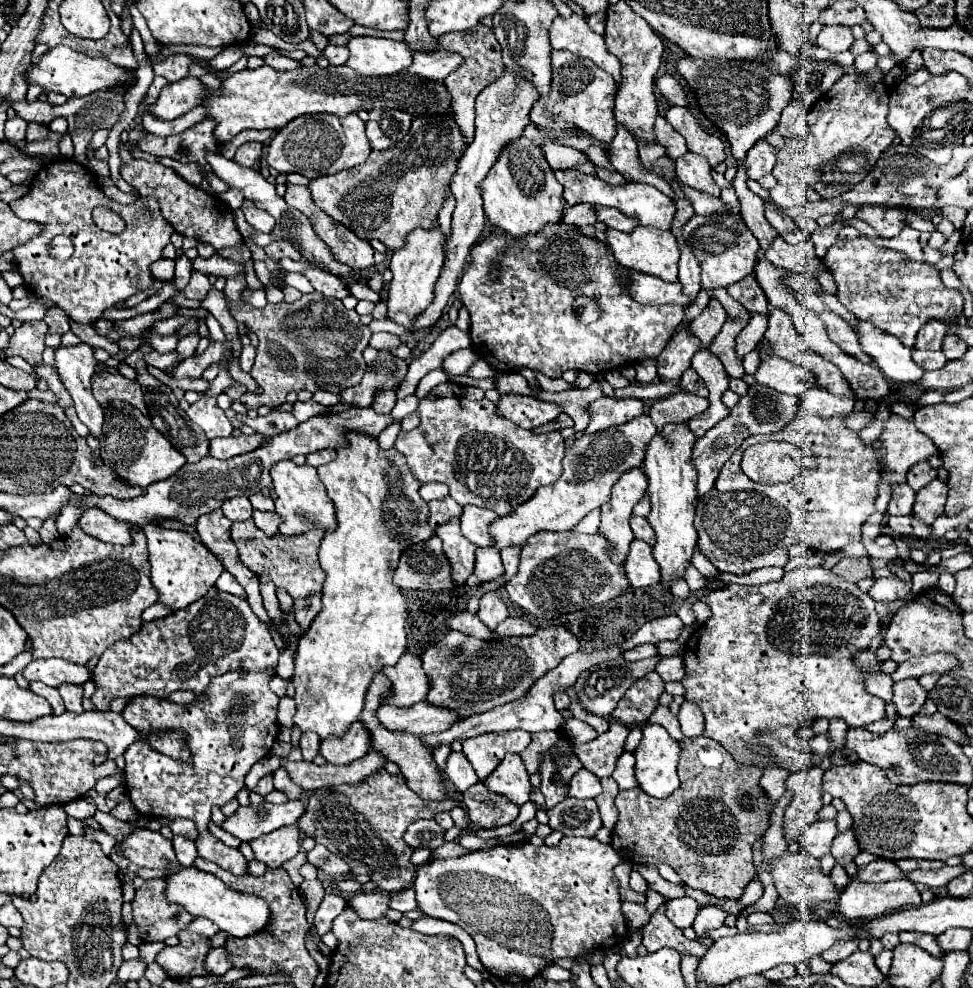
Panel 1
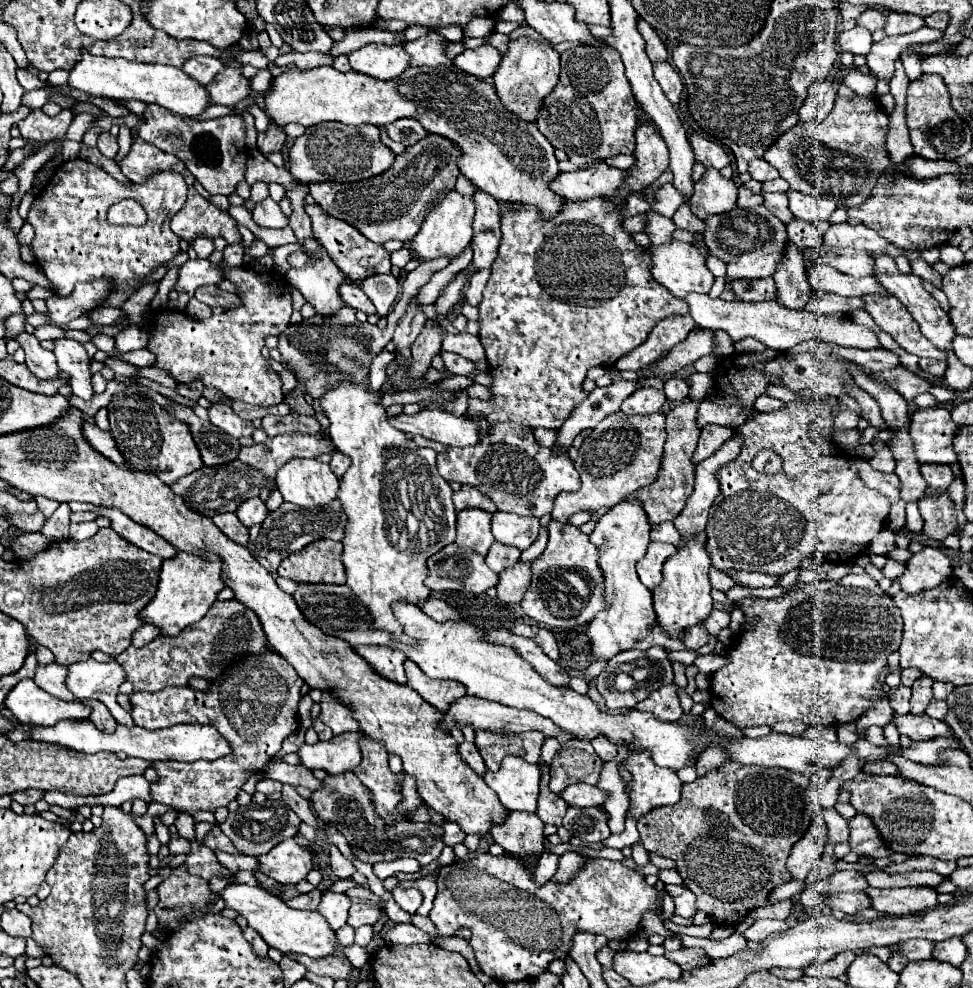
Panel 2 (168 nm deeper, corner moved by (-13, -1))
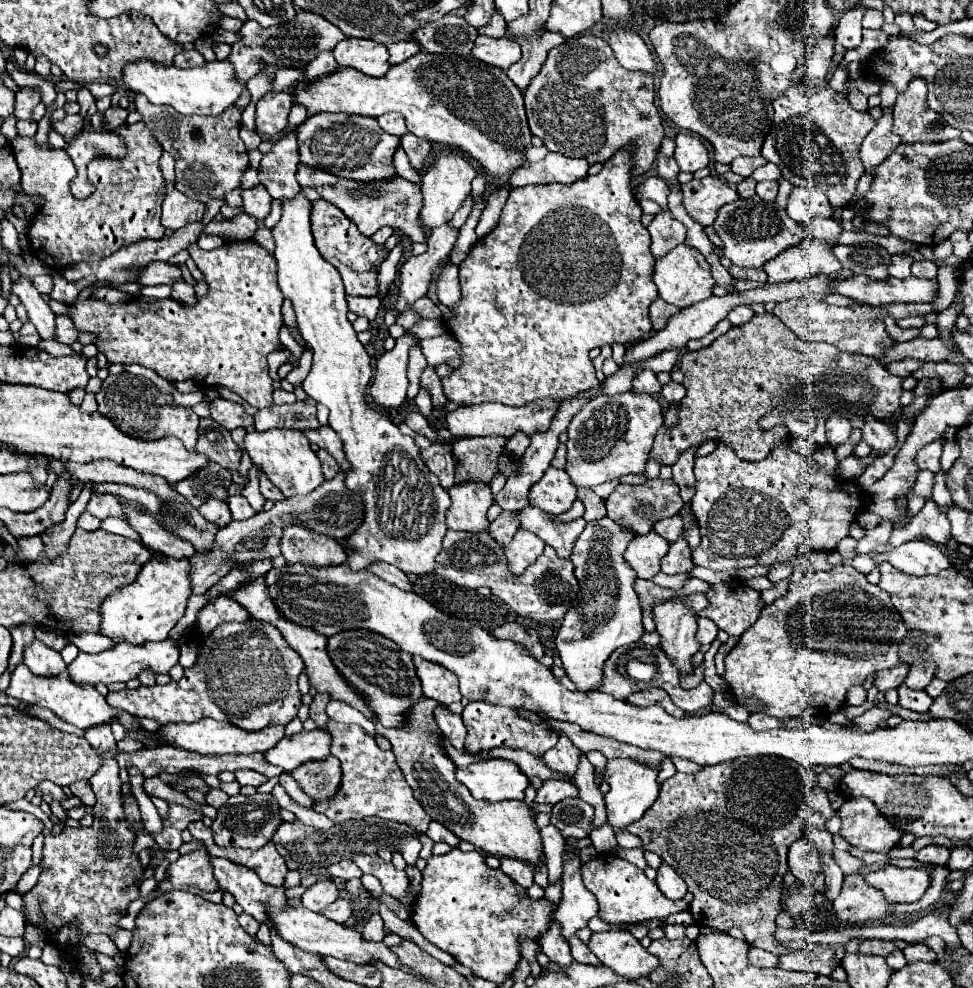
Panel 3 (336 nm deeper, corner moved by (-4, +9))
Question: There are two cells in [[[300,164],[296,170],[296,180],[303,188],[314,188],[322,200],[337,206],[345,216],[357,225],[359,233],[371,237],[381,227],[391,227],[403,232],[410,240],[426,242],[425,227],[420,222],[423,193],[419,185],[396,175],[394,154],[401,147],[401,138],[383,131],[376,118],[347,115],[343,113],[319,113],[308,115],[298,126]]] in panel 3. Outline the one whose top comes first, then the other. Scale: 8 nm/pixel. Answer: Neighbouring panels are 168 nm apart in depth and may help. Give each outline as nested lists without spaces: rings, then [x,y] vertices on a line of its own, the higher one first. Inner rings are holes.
[[[343,113],[308,115],[298,126],[300,163],[334,176],[358,182],[390,181],[395,178],[394,154],[401,138],[383,131],[376,118]]]
[[[298,164],[296,180],[303,188],[314,188],[322,200],[337,206],[345,216],[357,225],[359,233],[371,237],[381,227],[391,227],[403,232],[410,240],[426,242],[425,227],[420,222],[420,212],[423,206],[423,193],[419,185],[413,184],[403,177],[395,175],[390,181],[358,182],[348,178],[334,176],[330,172],[318,170],[307,164]]]

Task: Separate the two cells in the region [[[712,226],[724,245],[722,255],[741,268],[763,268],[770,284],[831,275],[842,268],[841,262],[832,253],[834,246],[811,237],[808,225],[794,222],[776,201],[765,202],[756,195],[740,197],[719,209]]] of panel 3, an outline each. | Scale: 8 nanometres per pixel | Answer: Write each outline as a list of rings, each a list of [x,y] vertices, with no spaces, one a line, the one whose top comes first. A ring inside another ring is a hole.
[[[756,195],[740,197],[736,202],[722,206],[712,226],[724,245],[722,255],[741,268],[762,268],[783,251],[802,245],[811,237],[808,225],[794,222],[776,201],[765,202]]]
[[[810,237],[802,245],[783,251],[762,267],[767,275],[767,283],[779,284],[835,274],[842,268],[842,264],[832,253],[832,248],[834,246],[824,240]]]

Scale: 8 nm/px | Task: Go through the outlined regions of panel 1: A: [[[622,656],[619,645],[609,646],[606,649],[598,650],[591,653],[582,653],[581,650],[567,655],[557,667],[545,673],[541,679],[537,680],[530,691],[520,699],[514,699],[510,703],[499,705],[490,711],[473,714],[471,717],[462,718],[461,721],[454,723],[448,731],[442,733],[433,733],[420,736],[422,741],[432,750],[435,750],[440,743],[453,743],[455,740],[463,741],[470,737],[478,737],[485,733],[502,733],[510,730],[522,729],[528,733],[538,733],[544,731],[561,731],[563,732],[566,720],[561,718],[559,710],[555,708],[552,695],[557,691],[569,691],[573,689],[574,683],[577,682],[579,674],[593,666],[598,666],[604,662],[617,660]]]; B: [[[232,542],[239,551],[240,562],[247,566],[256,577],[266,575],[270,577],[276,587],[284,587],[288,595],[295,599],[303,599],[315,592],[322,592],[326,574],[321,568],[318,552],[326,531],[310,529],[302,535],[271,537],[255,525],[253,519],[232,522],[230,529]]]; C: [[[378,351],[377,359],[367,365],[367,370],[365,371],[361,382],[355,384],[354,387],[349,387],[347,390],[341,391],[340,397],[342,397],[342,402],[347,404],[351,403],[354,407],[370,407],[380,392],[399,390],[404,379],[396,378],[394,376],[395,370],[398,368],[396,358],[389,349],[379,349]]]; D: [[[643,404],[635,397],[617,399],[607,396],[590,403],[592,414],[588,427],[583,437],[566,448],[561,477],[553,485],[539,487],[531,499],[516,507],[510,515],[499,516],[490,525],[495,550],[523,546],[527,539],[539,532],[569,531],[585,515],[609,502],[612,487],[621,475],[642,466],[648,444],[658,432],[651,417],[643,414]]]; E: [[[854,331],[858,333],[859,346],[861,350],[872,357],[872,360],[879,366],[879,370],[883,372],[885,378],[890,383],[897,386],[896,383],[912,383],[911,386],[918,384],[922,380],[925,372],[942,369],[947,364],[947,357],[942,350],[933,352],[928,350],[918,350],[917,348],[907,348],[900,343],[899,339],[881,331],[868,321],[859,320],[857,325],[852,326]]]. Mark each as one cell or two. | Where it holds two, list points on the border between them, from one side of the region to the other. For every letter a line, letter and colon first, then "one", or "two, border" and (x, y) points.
A: one
B: one
C: one
D: two, border (642, 414), (618, 425), (607, 426), (604, 429), (585, 434)
E: two, border (912, 350), (911, 357), (926, 371)

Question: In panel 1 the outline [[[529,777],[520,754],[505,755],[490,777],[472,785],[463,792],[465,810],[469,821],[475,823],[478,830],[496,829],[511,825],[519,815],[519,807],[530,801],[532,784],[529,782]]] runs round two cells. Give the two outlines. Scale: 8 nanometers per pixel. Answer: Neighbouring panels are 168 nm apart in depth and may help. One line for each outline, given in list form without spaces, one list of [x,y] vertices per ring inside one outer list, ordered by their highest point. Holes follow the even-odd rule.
[[[507,754],[491,776],[482,782],[491,793],[503,795],[511,803],[521,807],[530,801],[532,784],[529,782],[529,777],[520,754]]]
[[[478,782],[464,791],[463,800],[468,819],[477,825],[478,830],[511,825],[520,811],[518,805],[511,803],[503,795],[491,793],[483,782]]]

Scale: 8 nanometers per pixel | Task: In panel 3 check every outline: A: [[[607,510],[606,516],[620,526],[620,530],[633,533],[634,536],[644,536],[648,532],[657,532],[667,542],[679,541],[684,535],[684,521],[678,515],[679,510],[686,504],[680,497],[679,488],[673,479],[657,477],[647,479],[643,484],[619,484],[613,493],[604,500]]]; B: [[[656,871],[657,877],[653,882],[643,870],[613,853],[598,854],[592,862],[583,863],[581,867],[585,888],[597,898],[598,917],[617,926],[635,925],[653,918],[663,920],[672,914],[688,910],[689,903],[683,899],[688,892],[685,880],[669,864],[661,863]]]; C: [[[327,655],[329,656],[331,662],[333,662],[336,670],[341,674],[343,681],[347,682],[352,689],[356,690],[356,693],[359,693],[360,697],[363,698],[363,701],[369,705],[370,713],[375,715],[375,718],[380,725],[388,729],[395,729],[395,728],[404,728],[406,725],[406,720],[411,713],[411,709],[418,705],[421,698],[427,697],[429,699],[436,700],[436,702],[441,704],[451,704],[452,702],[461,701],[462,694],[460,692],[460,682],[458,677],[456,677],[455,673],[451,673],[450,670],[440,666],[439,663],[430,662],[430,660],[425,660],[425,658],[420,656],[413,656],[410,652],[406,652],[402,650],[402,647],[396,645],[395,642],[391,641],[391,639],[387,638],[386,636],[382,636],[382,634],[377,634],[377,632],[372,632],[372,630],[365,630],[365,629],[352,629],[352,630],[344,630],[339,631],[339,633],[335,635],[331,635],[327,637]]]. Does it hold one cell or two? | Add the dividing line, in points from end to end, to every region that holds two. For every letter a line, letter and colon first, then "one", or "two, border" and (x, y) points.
A: two, border (677, 515), (670, 515), (660, 519), (653, 526), (653, 530)
B: two, border (655, 881), (658, 888), (669, 898), (682, 899)
C: two, border (413, 656), (413, 665), (424, 696)

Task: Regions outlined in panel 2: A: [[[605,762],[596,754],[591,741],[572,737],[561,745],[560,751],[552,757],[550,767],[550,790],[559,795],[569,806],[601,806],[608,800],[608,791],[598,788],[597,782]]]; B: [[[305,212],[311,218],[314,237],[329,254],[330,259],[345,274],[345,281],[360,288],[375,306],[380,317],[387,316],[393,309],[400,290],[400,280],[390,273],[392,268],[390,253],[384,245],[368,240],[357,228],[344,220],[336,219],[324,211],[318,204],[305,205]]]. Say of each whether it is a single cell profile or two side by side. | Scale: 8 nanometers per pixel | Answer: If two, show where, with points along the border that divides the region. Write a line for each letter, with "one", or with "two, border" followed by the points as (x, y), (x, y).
A: two, border (596, 785), (585, 782), (571, 783), (558, 794)
B: two, border (389, 273), (373, 273), (364, 276), (358, 282), (346, 276)

